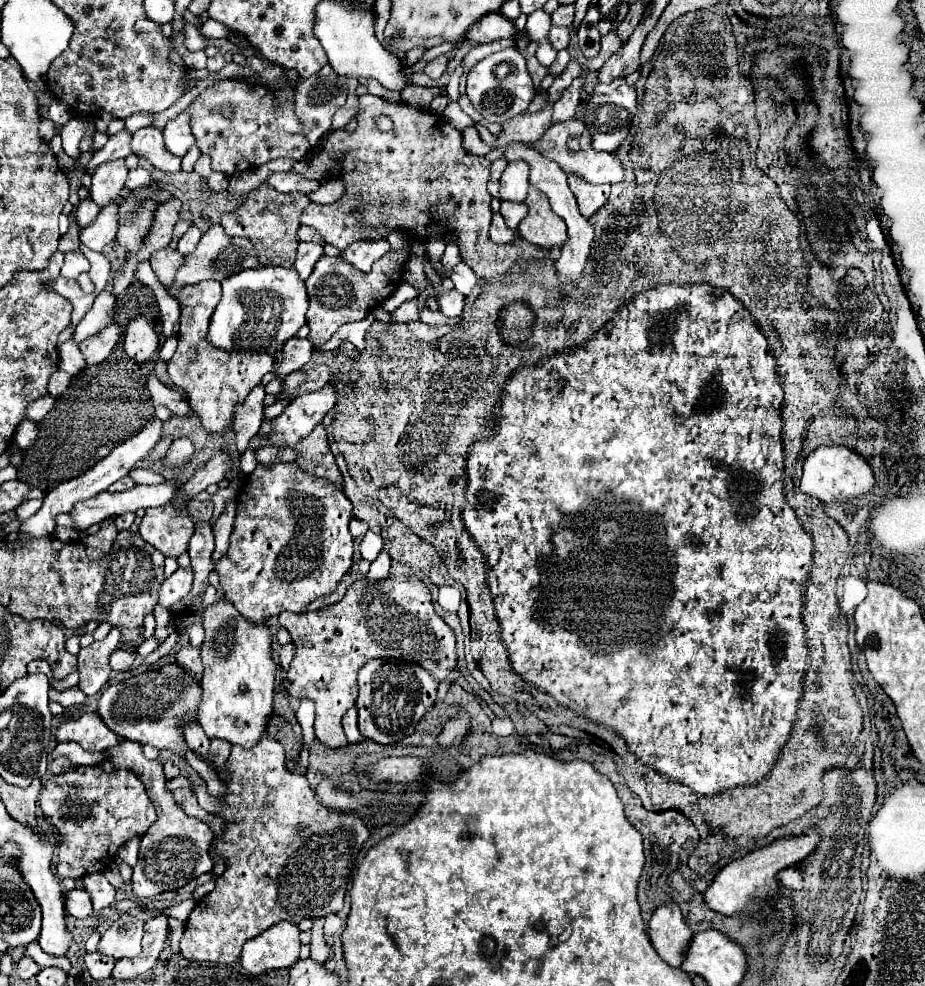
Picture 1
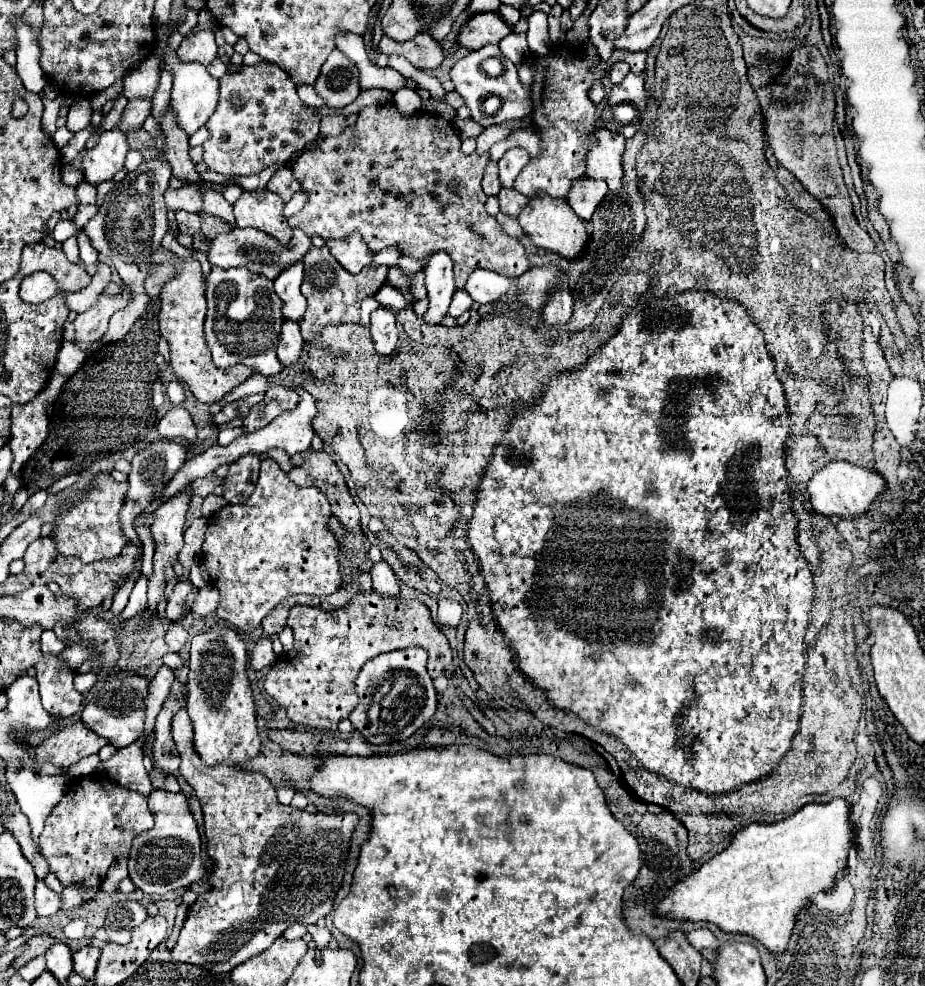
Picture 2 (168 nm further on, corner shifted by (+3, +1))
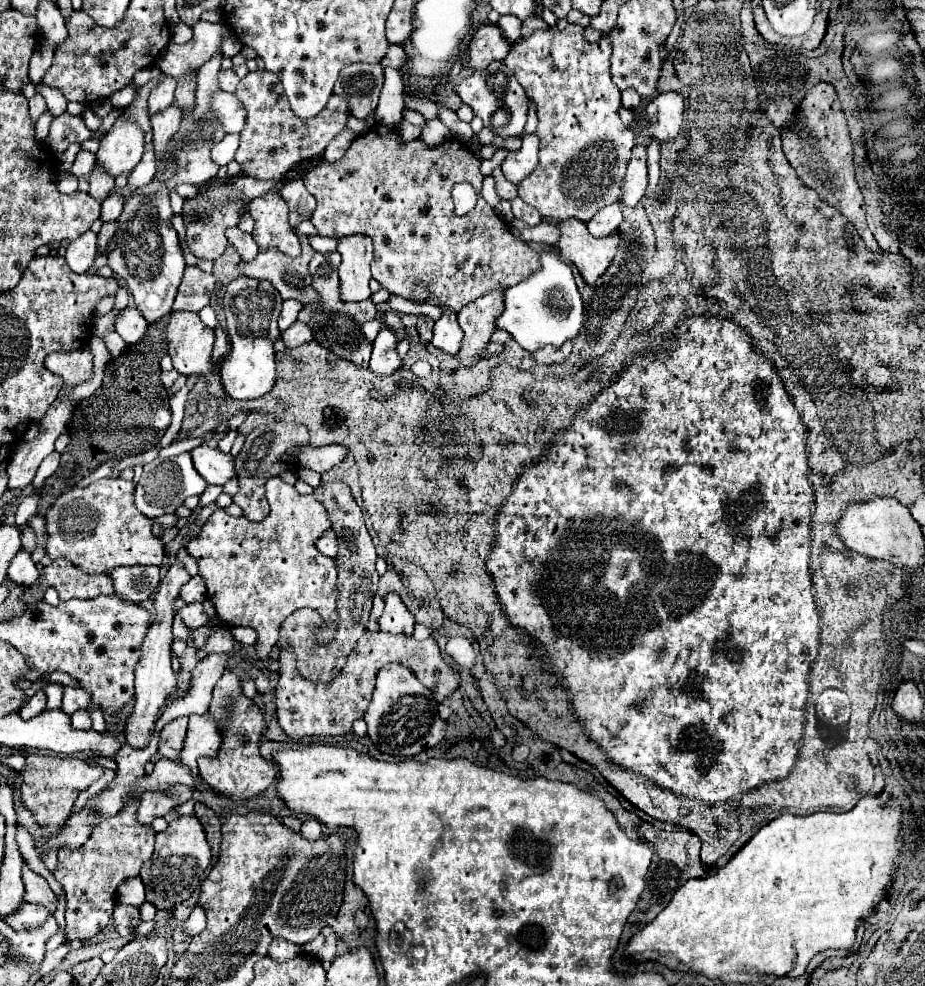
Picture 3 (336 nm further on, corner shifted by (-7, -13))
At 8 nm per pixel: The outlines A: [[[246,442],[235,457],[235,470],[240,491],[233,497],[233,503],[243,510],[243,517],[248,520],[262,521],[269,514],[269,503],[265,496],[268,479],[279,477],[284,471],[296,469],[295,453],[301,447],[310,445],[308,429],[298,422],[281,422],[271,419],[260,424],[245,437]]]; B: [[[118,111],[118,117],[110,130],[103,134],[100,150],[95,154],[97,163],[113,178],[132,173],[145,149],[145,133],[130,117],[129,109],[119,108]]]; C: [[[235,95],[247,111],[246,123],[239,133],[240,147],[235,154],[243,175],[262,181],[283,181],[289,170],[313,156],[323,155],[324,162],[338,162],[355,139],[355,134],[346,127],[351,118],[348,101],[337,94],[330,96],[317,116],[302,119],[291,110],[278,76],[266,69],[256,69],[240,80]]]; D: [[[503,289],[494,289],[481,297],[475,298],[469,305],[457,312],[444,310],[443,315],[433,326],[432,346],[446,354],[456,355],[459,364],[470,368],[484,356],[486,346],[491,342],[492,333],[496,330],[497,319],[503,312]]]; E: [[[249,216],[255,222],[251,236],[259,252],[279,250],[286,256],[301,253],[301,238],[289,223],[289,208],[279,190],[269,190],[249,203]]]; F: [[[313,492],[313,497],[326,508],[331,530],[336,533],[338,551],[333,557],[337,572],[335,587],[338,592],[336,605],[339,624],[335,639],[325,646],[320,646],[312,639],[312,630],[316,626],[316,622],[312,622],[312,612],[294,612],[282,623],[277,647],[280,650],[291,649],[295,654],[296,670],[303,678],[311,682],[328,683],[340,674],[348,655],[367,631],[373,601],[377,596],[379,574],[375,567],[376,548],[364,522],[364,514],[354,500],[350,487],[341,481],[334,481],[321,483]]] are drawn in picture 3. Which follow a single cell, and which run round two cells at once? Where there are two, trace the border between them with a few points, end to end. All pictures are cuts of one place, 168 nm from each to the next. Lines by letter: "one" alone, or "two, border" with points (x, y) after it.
A: one
B: one
C: two, border (346, 129), (342, 129), (327, 144), (322, 152), (323, 154)
D: two, border (457, 313), (457, 324), (463, 335), (460, 347), (454, 354)
E: one
F: one

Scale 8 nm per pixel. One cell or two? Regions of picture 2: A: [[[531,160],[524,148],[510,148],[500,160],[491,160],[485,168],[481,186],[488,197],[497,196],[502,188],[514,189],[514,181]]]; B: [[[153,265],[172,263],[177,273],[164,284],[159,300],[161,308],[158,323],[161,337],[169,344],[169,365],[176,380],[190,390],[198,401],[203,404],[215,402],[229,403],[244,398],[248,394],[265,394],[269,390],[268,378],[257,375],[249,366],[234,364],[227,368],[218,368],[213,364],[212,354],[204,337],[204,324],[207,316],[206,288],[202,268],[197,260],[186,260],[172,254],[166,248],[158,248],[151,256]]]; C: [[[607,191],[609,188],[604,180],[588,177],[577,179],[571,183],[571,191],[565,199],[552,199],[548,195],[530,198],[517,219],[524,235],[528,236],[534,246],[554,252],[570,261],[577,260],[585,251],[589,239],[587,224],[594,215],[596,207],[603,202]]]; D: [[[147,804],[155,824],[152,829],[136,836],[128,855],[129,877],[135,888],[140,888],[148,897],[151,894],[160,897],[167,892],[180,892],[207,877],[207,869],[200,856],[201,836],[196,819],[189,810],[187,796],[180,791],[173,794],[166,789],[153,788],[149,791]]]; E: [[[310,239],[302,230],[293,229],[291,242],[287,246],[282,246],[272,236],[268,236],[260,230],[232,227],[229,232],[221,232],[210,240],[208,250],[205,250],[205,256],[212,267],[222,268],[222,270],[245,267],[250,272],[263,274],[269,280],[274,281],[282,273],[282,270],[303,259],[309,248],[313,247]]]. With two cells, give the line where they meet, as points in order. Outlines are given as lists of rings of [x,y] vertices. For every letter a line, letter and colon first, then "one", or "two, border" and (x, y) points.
A: two, border (497, 161), (498, 181), (503, 187)
B: two, border (256, 375), (249, 376), (242, 381), (221, 401)
C: two, border (565, 198), (571, 209), (586, 224)
D: one
E: one

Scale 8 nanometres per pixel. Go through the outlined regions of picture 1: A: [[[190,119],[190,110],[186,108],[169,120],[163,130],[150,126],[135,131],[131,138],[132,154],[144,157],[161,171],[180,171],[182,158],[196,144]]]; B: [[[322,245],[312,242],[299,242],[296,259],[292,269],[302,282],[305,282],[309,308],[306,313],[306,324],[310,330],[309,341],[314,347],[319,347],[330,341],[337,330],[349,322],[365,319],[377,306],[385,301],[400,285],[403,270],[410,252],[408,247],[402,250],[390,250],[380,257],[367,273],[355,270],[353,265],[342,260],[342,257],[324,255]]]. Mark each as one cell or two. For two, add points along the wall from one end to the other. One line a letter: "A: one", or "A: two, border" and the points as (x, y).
A: two, border (163, 130), (164, 146), (181, 158)
B: two, border (323, 254), (314, 263), (305, 281)

